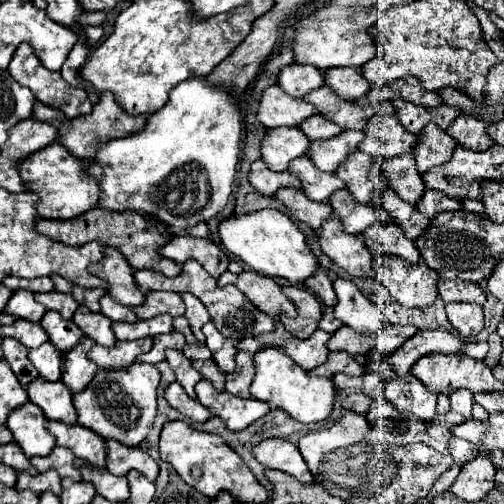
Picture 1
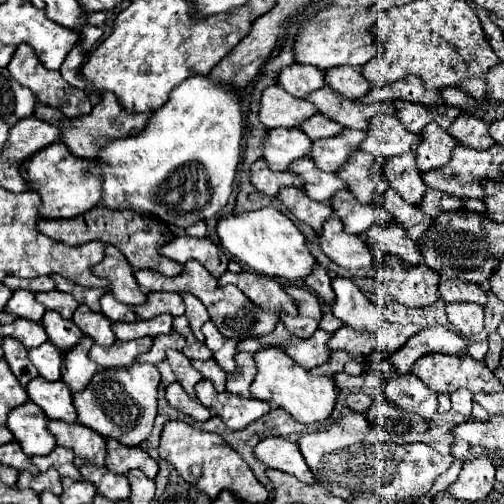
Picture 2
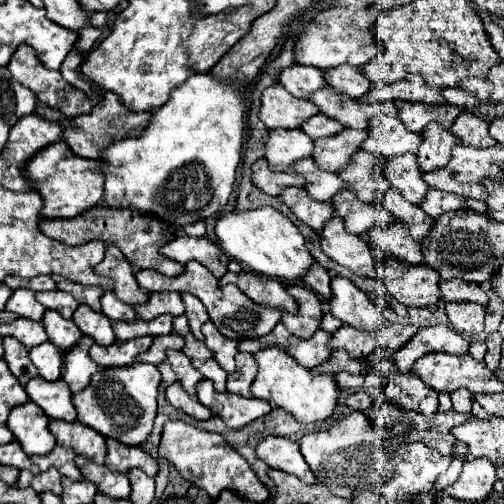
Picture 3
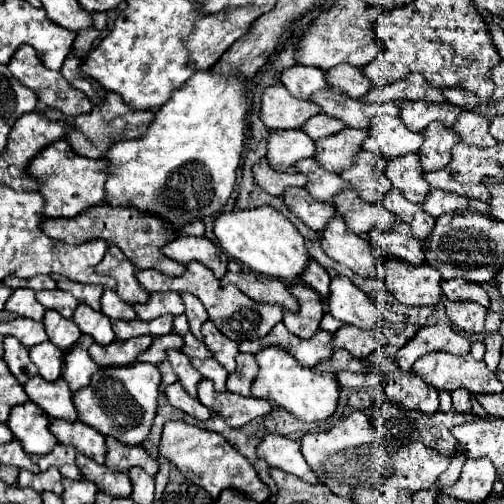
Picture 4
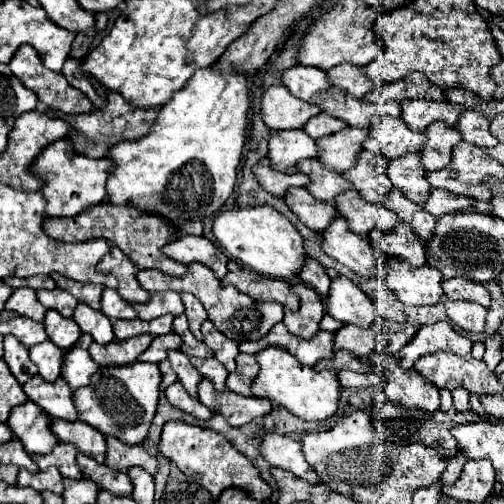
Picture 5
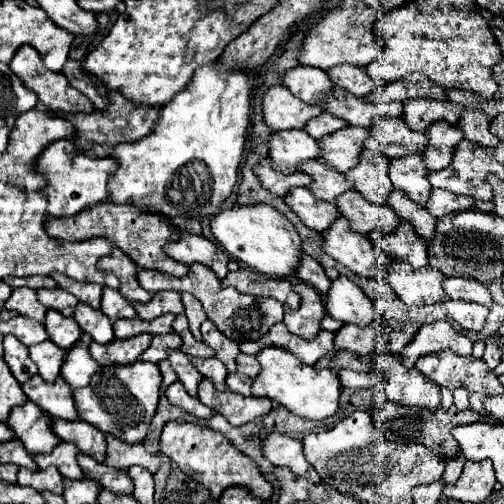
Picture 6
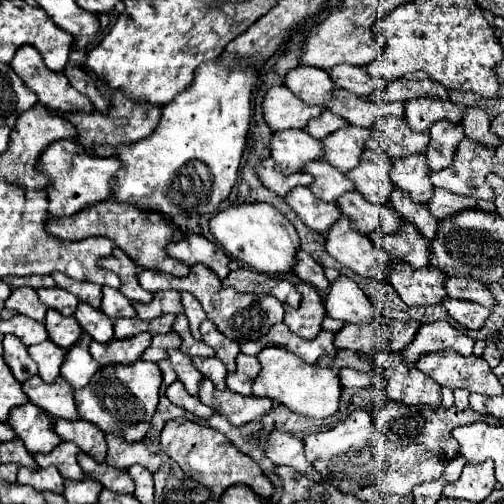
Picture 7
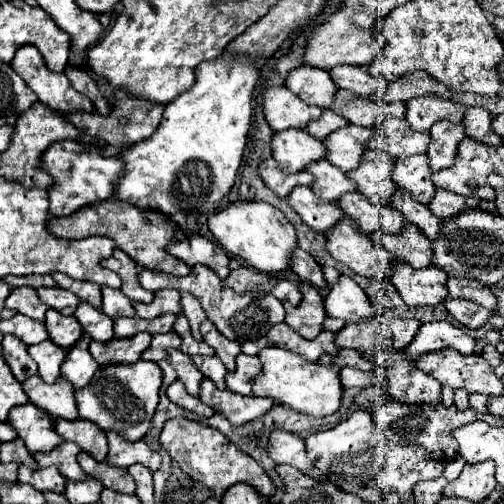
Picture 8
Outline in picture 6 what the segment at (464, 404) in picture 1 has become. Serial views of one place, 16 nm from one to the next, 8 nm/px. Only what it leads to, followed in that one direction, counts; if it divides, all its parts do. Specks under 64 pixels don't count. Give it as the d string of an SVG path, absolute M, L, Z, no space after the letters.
M456 388L452 394L454 394L454 406L456 406L456 410L468 410L470 408L468 390L466 388Z

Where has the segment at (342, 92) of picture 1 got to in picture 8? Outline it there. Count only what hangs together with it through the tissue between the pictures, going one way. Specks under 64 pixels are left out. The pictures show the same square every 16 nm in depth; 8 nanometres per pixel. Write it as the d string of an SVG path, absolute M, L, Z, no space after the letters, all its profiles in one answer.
M336 66L330 70L330 76L338 88L350 90L362 98L380 94L386 90L388 82L384 78L376 78L368 72L368 66Z

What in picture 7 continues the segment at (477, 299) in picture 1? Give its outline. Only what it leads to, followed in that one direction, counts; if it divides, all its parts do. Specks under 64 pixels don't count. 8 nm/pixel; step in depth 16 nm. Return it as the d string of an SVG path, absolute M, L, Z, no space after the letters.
M446 278L444 282L444 290L448 294L448 298L456 298L456 300L470 300L476 304L482 304L486 308L494 306L494 296L490 294L490 290L476 282L476 280L464 280L464 278Z

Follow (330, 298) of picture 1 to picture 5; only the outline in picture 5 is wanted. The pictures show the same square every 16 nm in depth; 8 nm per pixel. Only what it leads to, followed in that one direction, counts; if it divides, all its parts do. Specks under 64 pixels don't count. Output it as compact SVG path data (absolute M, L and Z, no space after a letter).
M308 258L302 272L300 272L300 280L308 286L312 286L320 296L328 296L328 290L330 290L330 278L326 274L326 270L314 260L314 258Z

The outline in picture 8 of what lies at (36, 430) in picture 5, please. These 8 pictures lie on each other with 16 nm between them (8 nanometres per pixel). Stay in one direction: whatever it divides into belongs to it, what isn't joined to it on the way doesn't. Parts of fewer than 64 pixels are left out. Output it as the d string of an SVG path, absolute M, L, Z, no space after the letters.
M32 402L20 408L12 408L8 424L16 430L18 438L24 440L30 454L50 452L52 448L56 448L56 444L62 442L62 438L56 436L52 418Z

